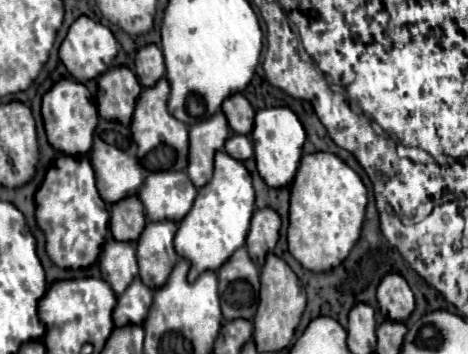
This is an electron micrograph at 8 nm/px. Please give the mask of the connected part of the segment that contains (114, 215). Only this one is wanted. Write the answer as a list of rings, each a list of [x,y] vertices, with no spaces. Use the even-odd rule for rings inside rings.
[[[124,198],[120,206],[110,208],[110,232],[120,242],[136,242],[146,226],[140,198]]]

